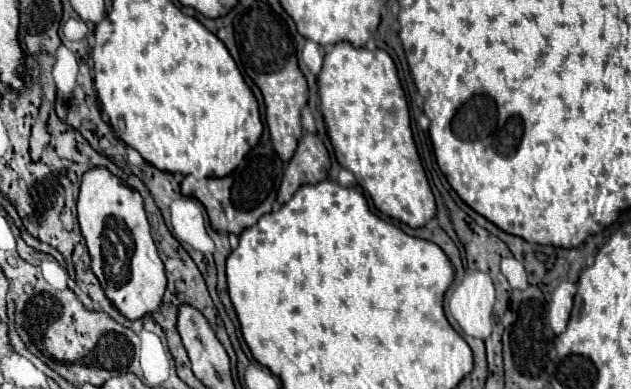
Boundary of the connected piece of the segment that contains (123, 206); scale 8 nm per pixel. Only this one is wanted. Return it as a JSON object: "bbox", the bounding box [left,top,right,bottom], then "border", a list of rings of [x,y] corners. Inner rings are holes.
{"bbox":[78,167,166,321],"border":[[[94,167],[82,177],[78,191],[78,221],[92,255],[92,271],[114,307],[130,321],[154,313],[166,291],[166,275],[150,235],[142,195],[106,167]]]}

